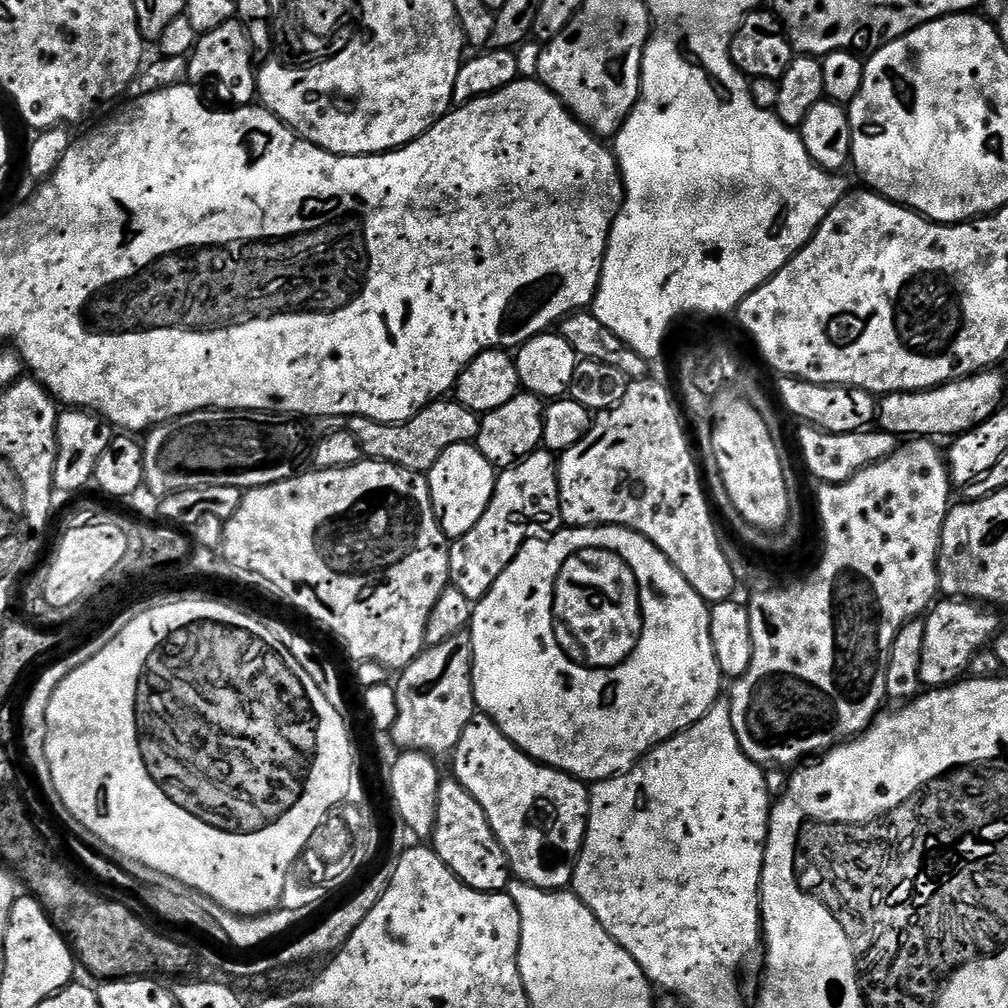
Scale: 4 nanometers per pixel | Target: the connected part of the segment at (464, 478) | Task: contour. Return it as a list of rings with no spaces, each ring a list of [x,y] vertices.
[[[475,443],[450,446],[438,462],[429,468],[427,473],[430,486],[430,498],[434,506],[434,514],[438,518],[445,536],[455,538],[470,534],[478,523],[478,518],[486,514],[486,506],[490,506],[490,498],[494,494],[494,486],[498,469],[477,450]]]

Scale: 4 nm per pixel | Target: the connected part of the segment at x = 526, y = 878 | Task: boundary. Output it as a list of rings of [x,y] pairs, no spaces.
[[[477,714],[466,722],[462,738],[458,738],[456,747],[451,753],[451,775],[482,806],[498,842],[508,859],[511,875],[517,880],[549,890],[564,890],[571,885],[572,871],[576,868],[576,857],[584,845],[584,835],[588,825],[589,785],[577,780],[569,772],[560,772],[547,764],[527,756],[524,751],[502,730],[490,717]]]

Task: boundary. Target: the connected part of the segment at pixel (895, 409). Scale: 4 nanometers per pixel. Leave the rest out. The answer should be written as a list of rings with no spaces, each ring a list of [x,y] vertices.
[[[985,370],[974,376],[952,380],[937,388],[927,388],[924,392],[889,392],[878,400],[878,428],[881,432],[892,432],[897,438],[955,438],[961,432],[970,430],[990,418],[1001,407],[1004,396],[1004,376],[1000,370]]]

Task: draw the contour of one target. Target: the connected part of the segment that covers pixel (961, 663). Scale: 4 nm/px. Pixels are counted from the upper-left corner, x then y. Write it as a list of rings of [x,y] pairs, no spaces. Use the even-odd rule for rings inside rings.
[[[963,598],[941,599],[924,620],[926,638],[922,638],[921,685],[934,689],[957,683],[969,671],[975,652],[985,647],[1000,631],[1002,621],[996,612],[999,611],[995,607],[983,602]]]

